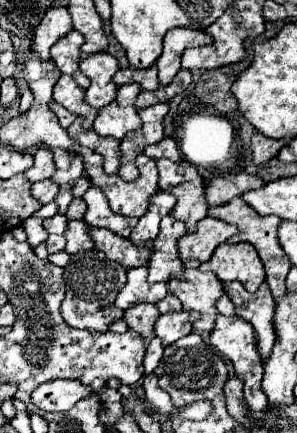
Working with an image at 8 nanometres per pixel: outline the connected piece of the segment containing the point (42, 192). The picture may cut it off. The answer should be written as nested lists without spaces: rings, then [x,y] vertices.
[[[49,180],[45,182],[35,182],[31,188],[31,194],[41,202],[41,204],[49,204],[55,200],[55,196],[59,194],[59,188],[55,188],[55,184],[51,184]]]

